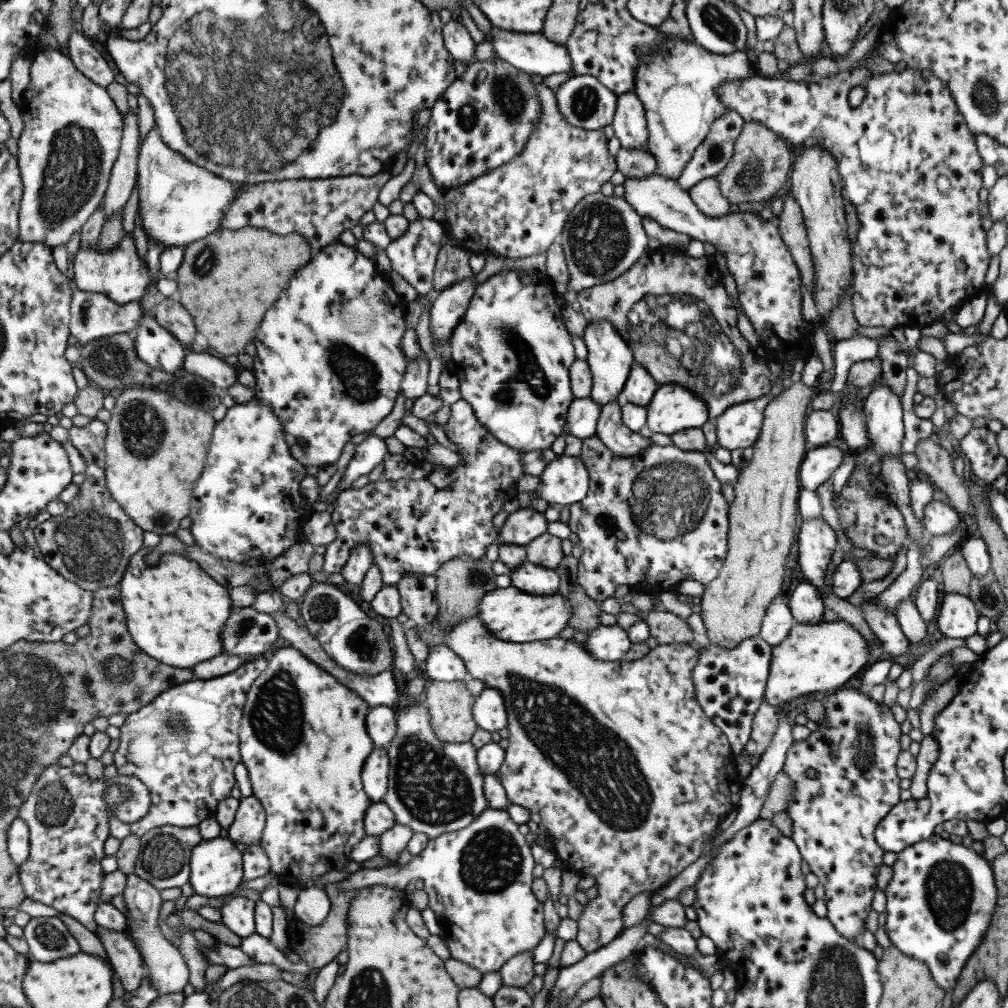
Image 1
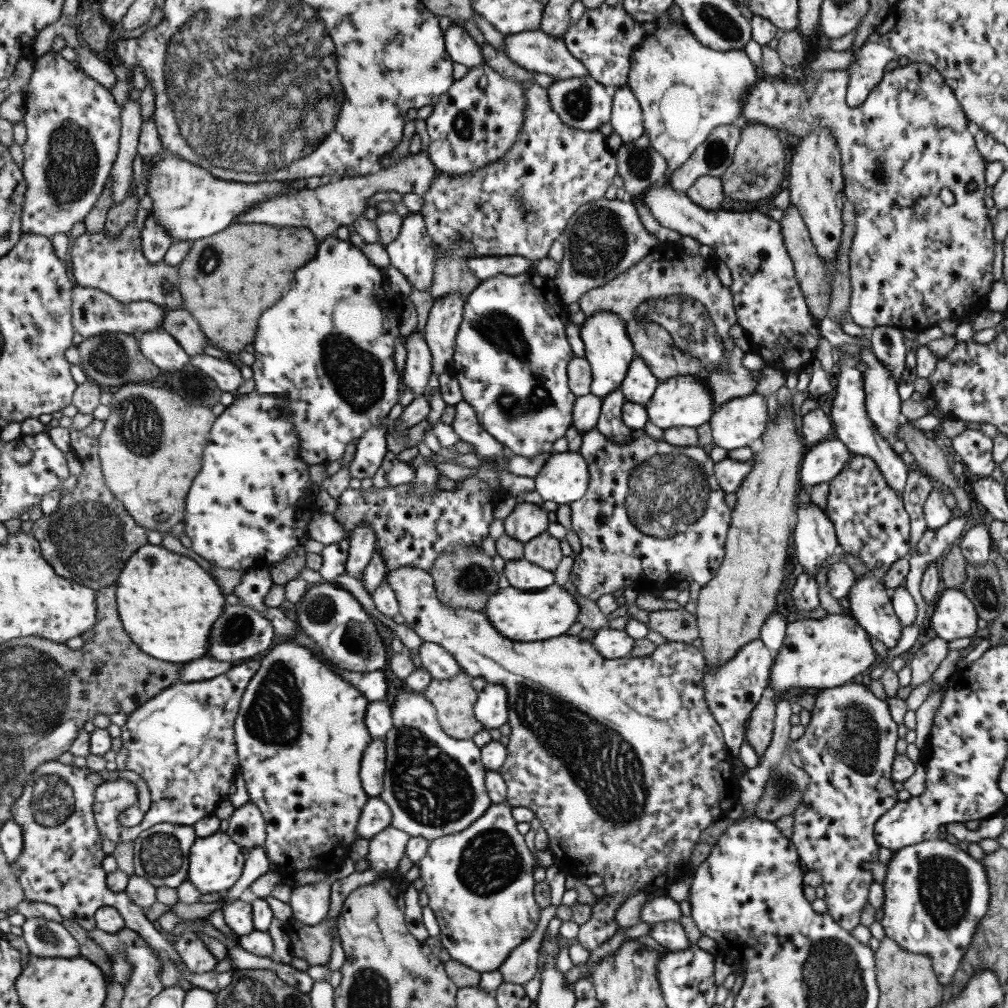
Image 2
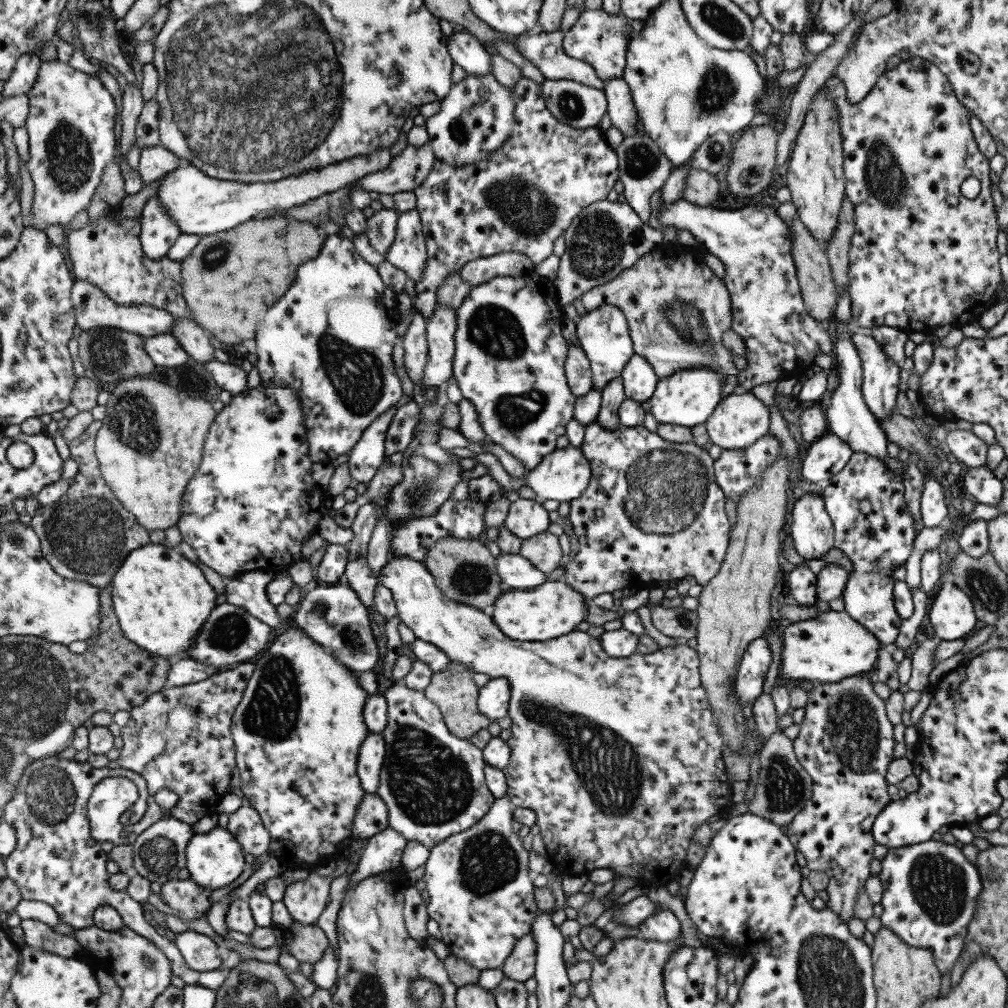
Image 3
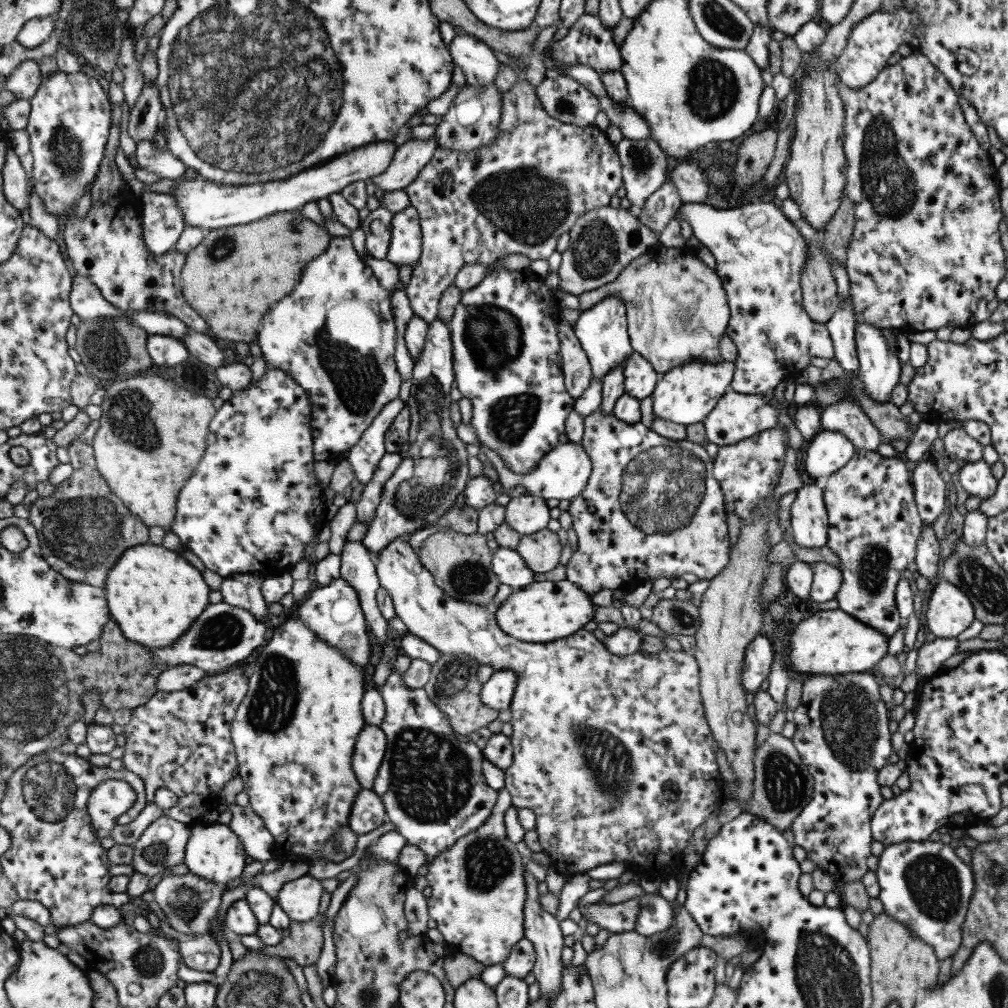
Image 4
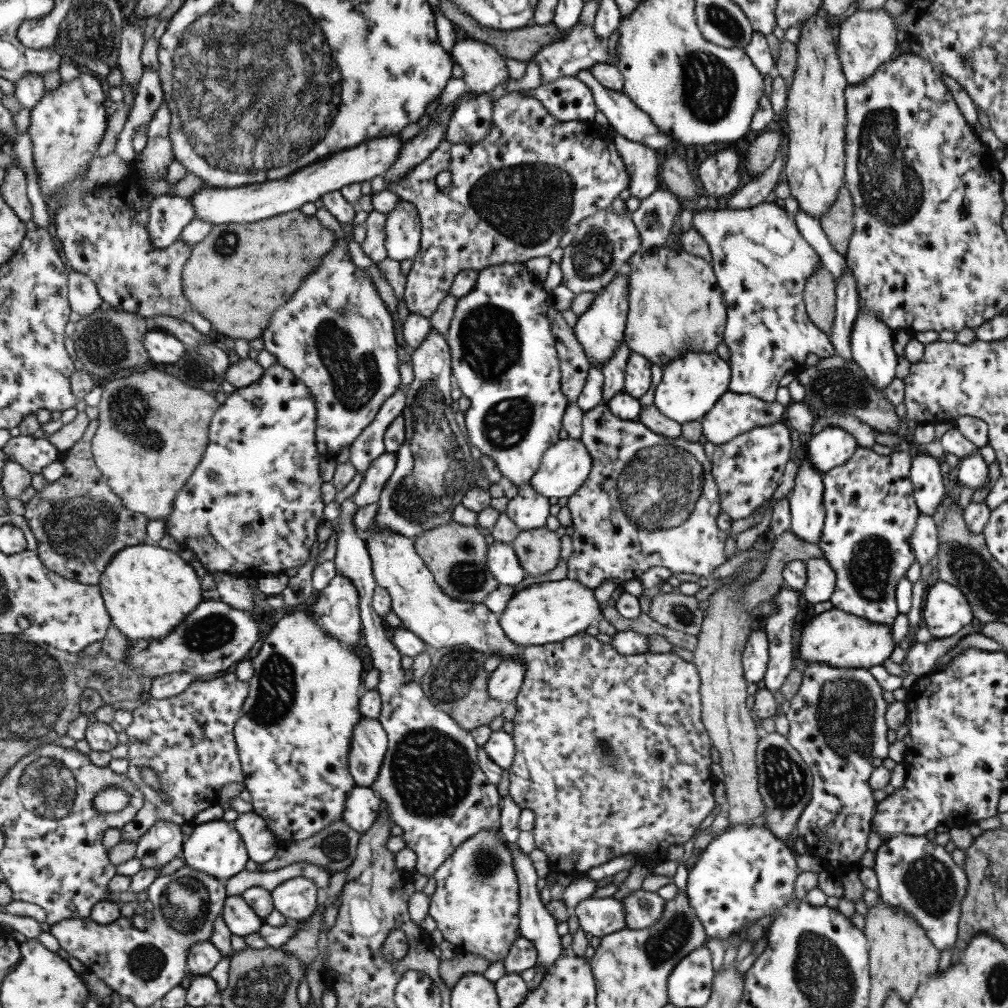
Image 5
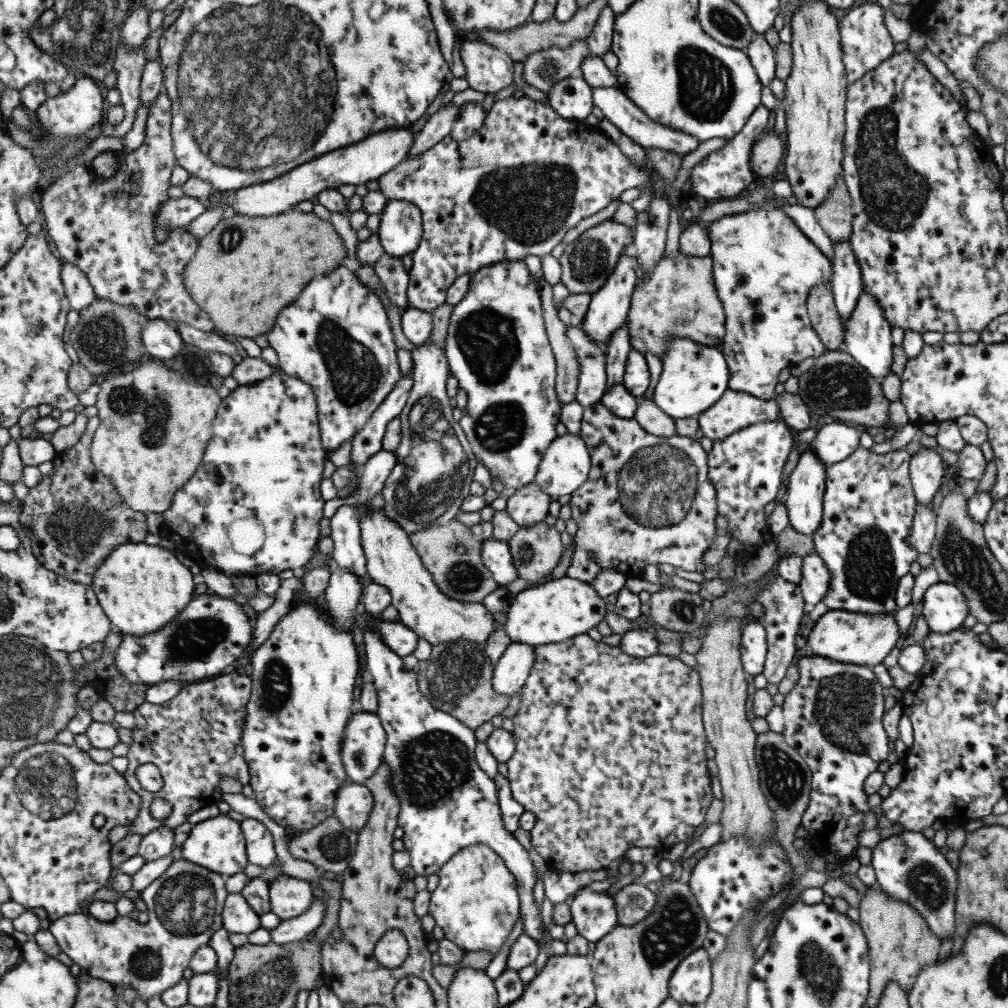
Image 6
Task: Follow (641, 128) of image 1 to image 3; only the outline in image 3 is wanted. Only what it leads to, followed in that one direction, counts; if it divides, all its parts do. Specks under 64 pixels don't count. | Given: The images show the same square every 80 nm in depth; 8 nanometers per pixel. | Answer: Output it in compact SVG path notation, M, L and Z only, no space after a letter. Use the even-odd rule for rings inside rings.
M622 77L606 80L604 92L606 98L606 115L612 126L620 130L624 136L637 134L641 128L635 107L627 86Z

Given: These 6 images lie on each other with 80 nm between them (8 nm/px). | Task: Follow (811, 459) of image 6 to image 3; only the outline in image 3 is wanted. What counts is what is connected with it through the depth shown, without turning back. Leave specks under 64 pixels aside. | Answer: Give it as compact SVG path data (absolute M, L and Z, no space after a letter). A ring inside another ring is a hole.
M804 493L788 510L787 534L804 560L819 559L833 547L833 527L817 493Z

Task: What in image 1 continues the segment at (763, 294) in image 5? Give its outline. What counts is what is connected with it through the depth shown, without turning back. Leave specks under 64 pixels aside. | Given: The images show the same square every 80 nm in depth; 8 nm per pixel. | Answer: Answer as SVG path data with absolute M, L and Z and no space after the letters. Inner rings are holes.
M654 173L653 175L645 176L645 178L641 179L627 179L623 181L621 184L624 189L623 200L635 210L636 214L643 218L643 216L647 216L653 222L657 222L659 226L662 226L666 229L671 229L673 232L677 232L678 234L685 234L687 237L694 239L695 241L699 241L701 243L709 243L712 244L717 251L721 251L723 255L725 255L726 264L728 273L733 277L735 283L735 290L737 293L737 302L739 303L739 310L747 317L747 320L751 323L754 332L756 333L757 338L759 339L759 344L763 346L766 356L769 356L772 360L778 361L782 363L793 363L794 360L807 360L809 353L812 351L812 336L813 336L813 328L814 325L810 325L809 327L805 325L805 321L801 319L801 293L799 293L800 287L800 279L797 267L795 263L790 258L789 252L787 248L784 246L781 241L780 235L778 234L778 227L773 221L764 221L759 220L759 216L753 213L739 213L739 214L727 214L727 216L723 216L723 218L707 218L705 214L701 214L699 210L693 205L689 194L686 191L683 191L677 183L674 182L673 179L667 179L662 176Z

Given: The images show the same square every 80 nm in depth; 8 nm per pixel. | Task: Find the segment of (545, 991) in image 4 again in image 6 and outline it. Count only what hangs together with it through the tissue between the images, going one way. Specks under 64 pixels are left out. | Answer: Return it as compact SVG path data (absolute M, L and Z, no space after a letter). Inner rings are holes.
M341 505L331 517L330 538L334 541L335 565L348 568L362 578L364 590L373 584L368 573L368 558L362 545L360 518L355 505ZM375 615L366 617L363 638L366 648L367 675L371 675L379 696L377 715L388 732L388 742L384 760L388 762L392 772L391 786L401 800L401 825L404 831L405 851L411 854L411 867L417 875L431 876L447 865L455 854L478 842L484 842L504 858L506 866L516 877L520 897L520 920L522 933L535 939L540 947L540 937L549 937L549 927L540 921L537 905L533 903L533 885L535 883L534 869L527 855L528 851L519 845L513 835L505 830L502 808L500 807L500 792L497 784L481 767L476 759L477 738L475 732L447 712L433 706L428 696L420 690L420 680L417 670L405 668L404 658L397 655L391 646L380 637L376 626Z

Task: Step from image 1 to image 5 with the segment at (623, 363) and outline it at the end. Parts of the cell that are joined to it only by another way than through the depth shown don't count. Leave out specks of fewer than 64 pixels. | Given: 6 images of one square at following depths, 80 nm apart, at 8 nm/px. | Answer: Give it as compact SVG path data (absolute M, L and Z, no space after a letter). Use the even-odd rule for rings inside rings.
M625 264L607 286L596 292L593 302L581 316L577 317L577 322L572 328L589 364L599 368L607 364L611 355L614 355L613 351L624 343L624 326L628 310L628 269L629 266Z

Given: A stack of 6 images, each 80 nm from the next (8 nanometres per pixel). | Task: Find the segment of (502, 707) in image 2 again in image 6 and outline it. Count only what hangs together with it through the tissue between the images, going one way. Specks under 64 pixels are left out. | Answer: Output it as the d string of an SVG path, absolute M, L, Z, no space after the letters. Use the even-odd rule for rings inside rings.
M510 641L495 667L493 686L496 692L513 696L521 690L533 667L533 648L534 646L525 643Z

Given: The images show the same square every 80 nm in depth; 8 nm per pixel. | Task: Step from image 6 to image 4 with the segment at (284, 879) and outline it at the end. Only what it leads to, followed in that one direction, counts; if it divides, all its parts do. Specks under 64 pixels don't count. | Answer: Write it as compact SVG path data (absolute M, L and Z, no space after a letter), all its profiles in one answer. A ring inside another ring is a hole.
M307 874L283 886L277 902L292 920L309 922L324 911L328 896L324 883Z

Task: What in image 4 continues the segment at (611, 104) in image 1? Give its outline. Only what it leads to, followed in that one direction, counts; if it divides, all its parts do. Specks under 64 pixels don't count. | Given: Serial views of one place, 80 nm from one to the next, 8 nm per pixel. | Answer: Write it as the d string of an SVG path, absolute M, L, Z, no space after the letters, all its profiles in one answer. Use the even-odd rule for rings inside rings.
M547 75L535 91L547 113L565 124L591 125L600 111L596 95L568 76Z

